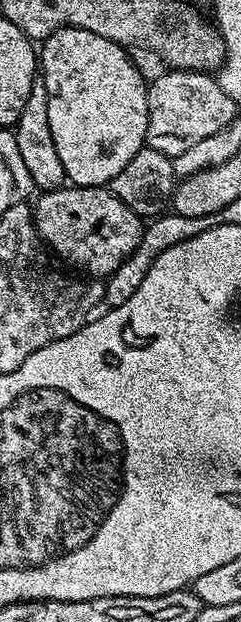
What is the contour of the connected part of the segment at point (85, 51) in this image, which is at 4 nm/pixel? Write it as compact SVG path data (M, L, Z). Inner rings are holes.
M61 26L41 43L40 76L48 92L48 128L52 128L52 140L66 177L75 186L106 186L145 143L148 82L126 54L129 53L117 42L79 26Z

